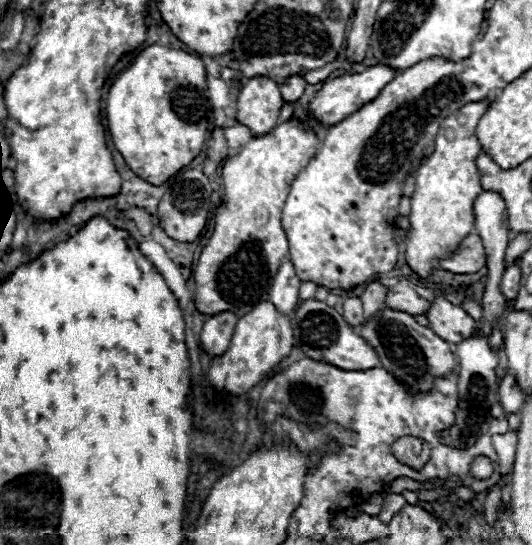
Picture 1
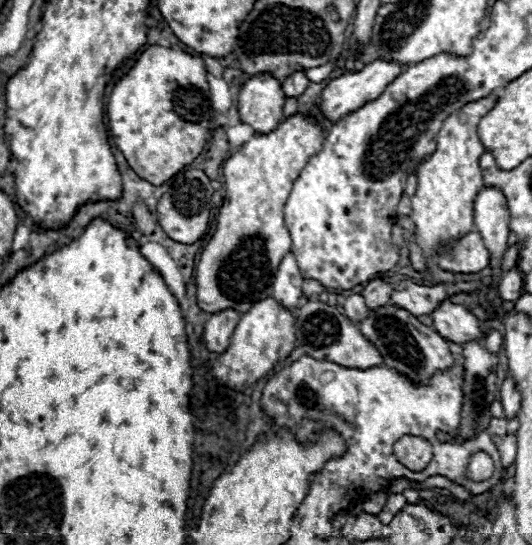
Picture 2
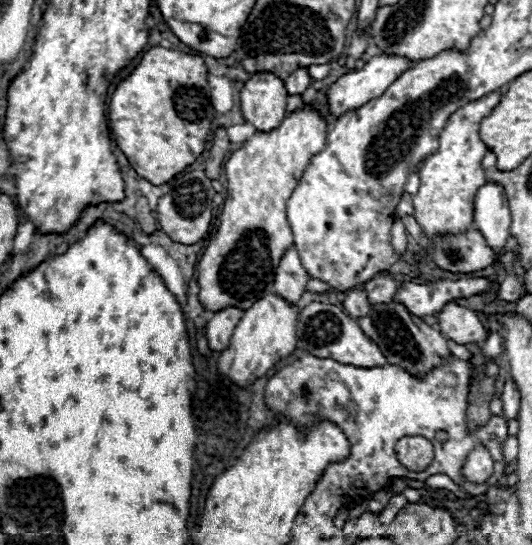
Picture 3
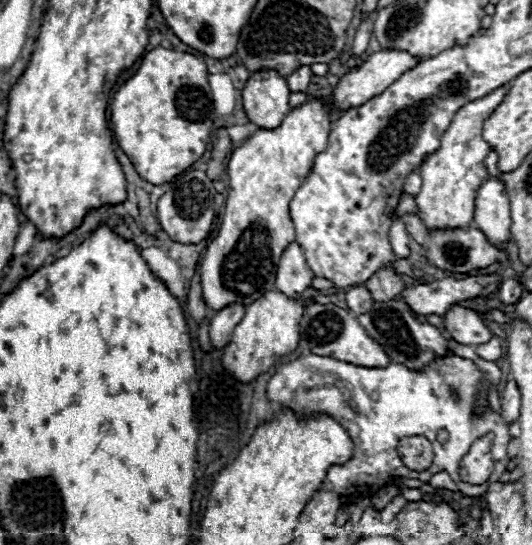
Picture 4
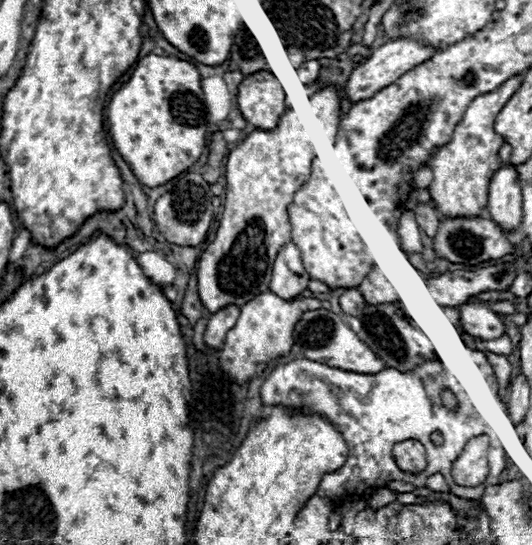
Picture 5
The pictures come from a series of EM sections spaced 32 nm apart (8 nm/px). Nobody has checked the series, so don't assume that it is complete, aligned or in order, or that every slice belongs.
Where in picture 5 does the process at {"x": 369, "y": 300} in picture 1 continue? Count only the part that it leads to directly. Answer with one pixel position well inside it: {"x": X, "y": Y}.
{"x": 378, "y": 288}

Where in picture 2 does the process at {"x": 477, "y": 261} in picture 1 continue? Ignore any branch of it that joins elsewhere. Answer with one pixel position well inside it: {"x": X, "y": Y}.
{"x": 470, "y": 255}

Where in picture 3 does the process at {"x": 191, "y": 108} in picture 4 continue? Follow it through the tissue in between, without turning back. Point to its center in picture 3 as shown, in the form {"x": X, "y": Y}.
{"x": 160, "y": 115}

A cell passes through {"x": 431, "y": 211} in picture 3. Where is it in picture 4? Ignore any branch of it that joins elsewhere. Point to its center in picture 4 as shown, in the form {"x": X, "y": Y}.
{"x": 450, "y": 176}

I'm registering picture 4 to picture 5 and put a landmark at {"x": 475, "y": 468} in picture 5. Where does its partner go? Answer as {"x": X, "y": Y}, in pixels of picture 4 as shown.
{"x": 480, "y": 465}

